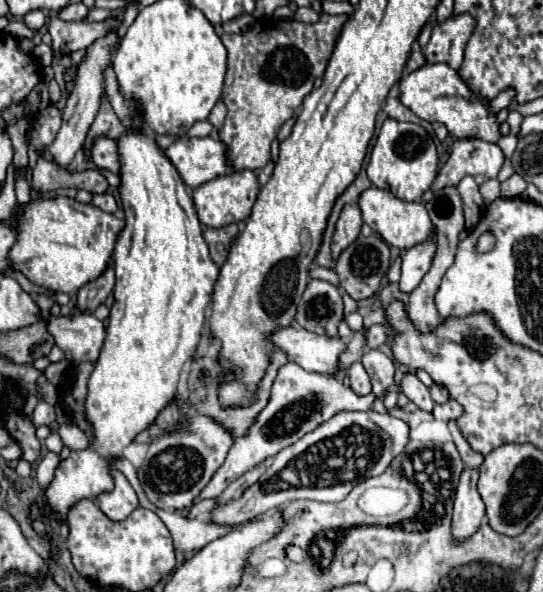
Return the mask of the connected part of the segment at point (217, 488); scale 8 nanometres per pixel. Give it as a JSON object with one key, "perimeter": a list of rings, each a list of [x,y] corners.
{"perimeter":[[[289,362],[285,364],[273,384],[271,390],[271,400],[265,406],[265,410],[257,416],[255,424],[251,426],[249,434],[243,438],[237,438],[235,444],[231,446],[223,466],[213,474],[209,484],[201,490],[199,498],[217,498],[233,480],[237,480],[243,472],[255,468],[259,462],[265,458],[275,456],[283,448],[295,444],[301,440],[307,432],[313,432],[319,424],[327,422],[331,416],[339,412],[351,412],[351,410],[369,410],[373,404],[375,396],[357,396],[351,388],[343,386],[335,376],[327,374],[313,374],[303,370],[299,364]]]}

